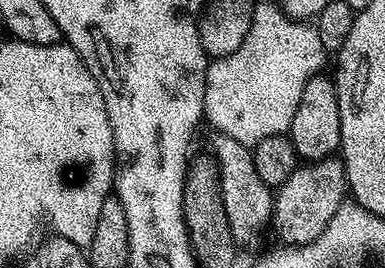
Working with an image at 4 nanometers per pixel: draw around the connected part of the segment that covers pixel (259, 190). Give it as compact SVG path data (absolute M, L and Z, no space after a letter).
M221 134L215 137L212 156L217 161L219 186L232 238L238 246L254 244L271 223L274 214L274 192L264 182L260 182L260 174L256 174L253 151L247 145L236 142L236 138Z

